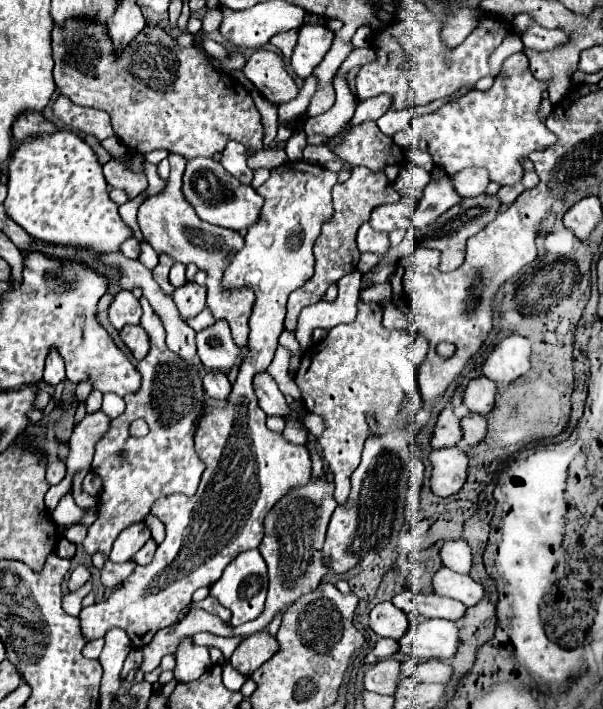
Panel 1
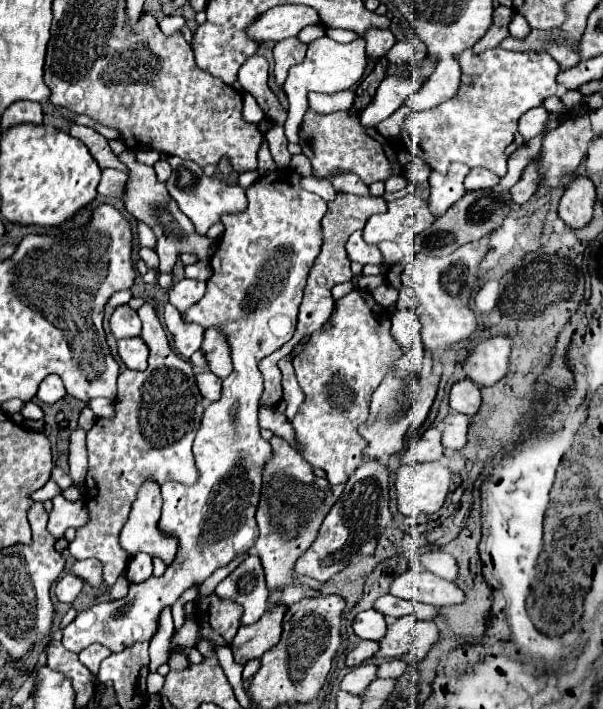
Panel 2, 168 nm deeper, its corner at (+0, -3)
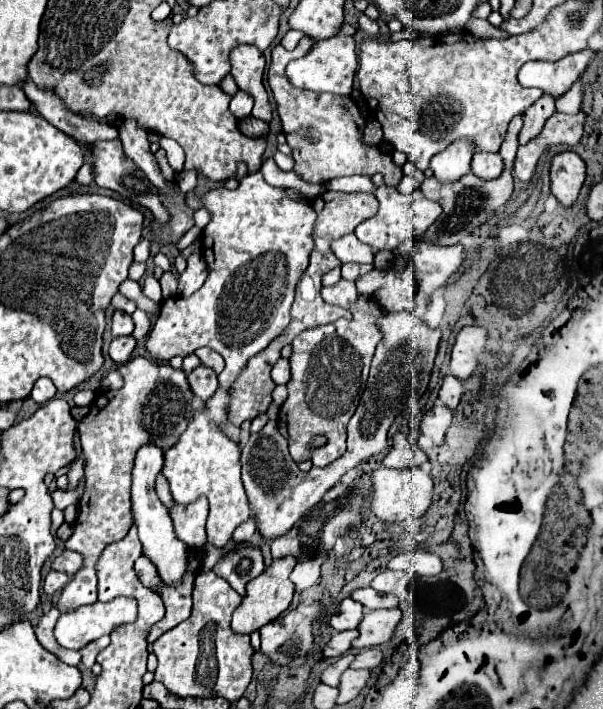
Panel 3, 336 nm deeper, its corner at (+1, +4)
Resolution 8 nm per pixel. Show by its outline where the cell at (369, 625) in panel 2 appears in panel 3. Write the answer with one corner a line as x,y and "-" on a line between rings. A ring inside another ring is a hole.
344,598
338,604
338,612
334,616
330,616
328,624
334,630
350,630
350,628
358,628
362,616
364,616
362,604
354,602
352,598

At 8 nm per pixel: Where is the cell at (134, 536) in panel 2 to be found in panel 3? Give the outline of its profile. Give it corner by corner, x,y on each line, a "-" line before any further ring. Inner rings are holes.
146,444
138,448
136,460
134,460
134,470
132,470
132,510
134,510
134,524
138,526
140,542
144,546
144,554
154,560
156,568
160,570
160,576
174,586
176,580
180,580
186,574
186,544
176,538
174,526
170,520
168,510
162,506
154,492
154,480
164,464
162,450
156,444

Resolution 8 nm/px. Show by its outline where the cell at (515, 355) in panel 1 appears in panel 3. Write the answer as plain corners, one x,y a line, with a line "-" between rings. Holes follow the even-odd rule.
464,326
456,334
456,342
450,352
450,374
458,380
466,380
478,370
478,358
486,346
486,330
480,326

